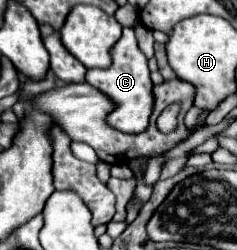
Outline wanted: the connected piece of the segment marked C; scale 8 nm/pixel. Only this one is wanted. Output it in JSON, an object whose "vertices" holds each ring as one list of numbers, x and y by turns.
{"vertices":[[135,23,133,27,123,27,123,35,119,39,119,43,111,49,111,67,107,69,89,69,87,71,87,83,93,85,95,89,99,89,101,93,105,93,113,103,115,103,115,109,107,115,107,123,123,133,141,133,147,129,147,123,149,123,149,117,151,117,151,111,153,111,153,83,151,83,151,77,149,77,149,67,147,67,147,57,143,55,143,51,139,49,137,45,137,37,135,37,135,27,139,23]]}

